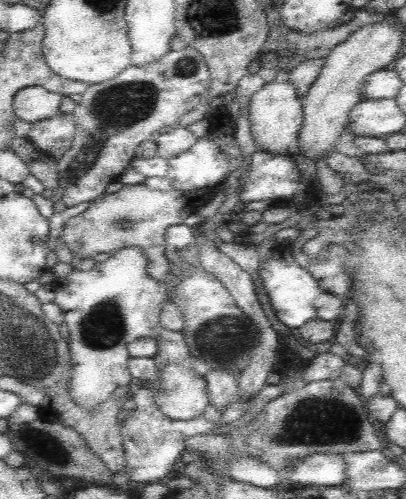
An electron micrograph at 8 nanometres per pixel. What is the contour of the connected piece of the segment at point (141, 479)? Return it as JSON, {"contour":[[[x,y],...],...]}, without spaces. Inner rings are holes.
{"contour":[[[140,384],[140,388],[133,394],[135,409],[129,411],[127,418],[121,425],[123,447],[126,455],[125,472],[131,481],[135,483],[153,483],[157,479],[165,479],[171,472],[173,463],[181,458],[185,450],[185,441],[189,437],[205,435],[218,431],[218,423],[208,421],[203,415],[191,420],[174,420],[161,412],[157,406],[153,390],[146,384]]]}

